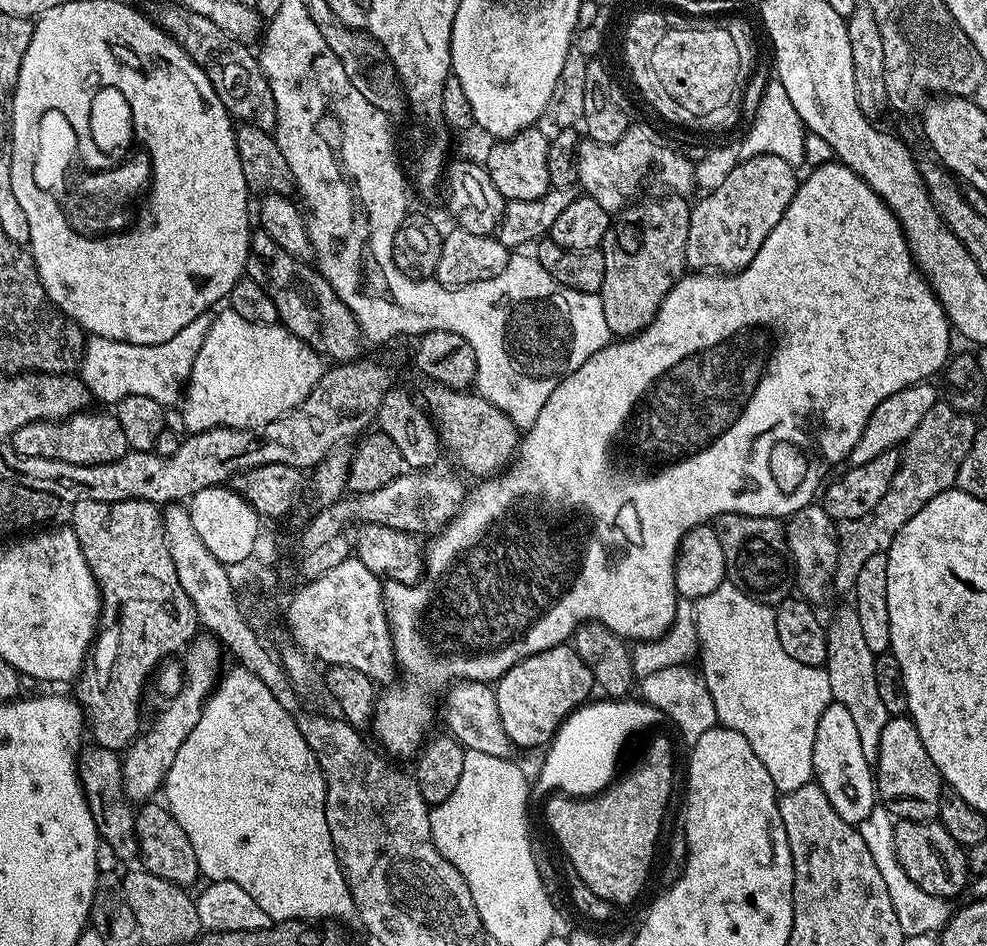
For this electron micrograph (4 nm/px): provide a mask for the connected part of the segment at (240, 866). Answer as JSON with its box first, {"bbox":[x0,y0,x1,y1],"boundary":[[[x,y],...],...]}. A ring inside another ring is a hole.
{"bbox":[162,666,356,922],"boundary":[[[232,666],[232,669],[223,673],[213,693],[204,703],[202,714],[198,718],[198,726],[190,730],[186,742],[178,746],[178,754],[174,754],[174,762],[166,774],[162,785],[162,800],[170,810],[174,822],[186,830],[186,838],[190,838],[190,846],[194,846],[194,858],[198,858],[200,875],[205,881],[215,882],[225,880],[234,882],[234,886],[242,886],[262,910],[266,910],[269,921],[303,920],[305,922],[341,922],[340,920],[353,919],[356,916],[356,907],[348,889],[348,879],[336,861],[336,851],[330,838],[330,826],[326,826],[326,782],[324,771],[318,766],[318,758],[314,758],[314,750],[302,738],[302,730],[298,730],[296,717],[293,713],[282,710],[282,702],[266,690],[266,682],[252,675],[249,668]]]}

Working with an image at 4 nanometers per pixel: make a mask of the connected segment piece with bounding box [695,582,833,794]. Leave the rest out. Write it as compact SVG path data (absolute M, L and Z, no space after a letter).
M727 582L720 584L718 590L695 601L695 610L700 639L698 664L714 700L719 727L738 730L738 734L750 742L750 750L754 750L762 766L766 766L766 774L770 774L770 782L774 782L777 793L813 783L814 734L818 734L818 718L822 718L822 710L833 703L827 667L806 666L790 658L790 654L782 650L782 642L778 642L773 605L742 594L738 586Z

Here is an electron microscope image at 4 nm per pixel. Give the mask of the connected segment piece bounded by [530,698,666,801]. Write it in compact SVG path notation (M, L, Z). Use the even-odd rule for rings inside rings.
M604 698L601 701L581 705L563 721L545 751L546 758L537 780L534 780L530 792L533 801L543 801L551 794L565 794L573 798L599 795L615 779L618 756L626 740L660 721L664 722L666 718L661 711L642 700L630 702Z

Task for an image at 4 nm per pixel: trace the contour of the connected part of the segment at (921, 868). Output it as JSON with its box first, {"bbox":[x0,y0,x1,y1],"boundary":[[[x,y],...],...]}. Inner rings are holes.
{"bbox":[890,820,970,898],"boundary":[[[896,820],[896,828],[892,831],[890,847],[898,858],[902,870],[906,870],[906,878],[914,882],[926,894],[953,898],[970,884],[968,858],[965,849],[961,848],[939,822],[927,820]]]}

